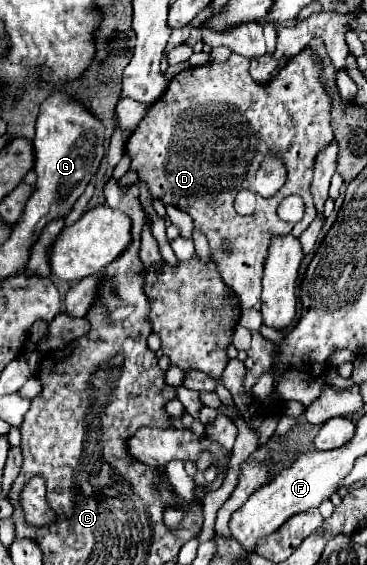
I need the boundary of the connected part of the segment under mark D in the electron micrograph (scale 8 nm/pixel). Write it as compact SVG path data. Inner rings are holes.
M305 49L295 55L295 59L287 63L279 77L271 81L271 85L255 83L249 75L249 61L235 53L223 63L207 63L203 67L185 69L169 81L165 95L155 101L149 115L141 119L141 123L125 143L125 151L133 159L131 169L139 171L139 183L149 185L153 199L159 197L165 205L175 203L191 215L195 229L207 235L211 255L223 275L223 281L239 297L241 309L253 309L255 303L259 303L261 299L261 277L271 239L279 235L301 237L301 233L315 219L315 205L309 191L313 179L313 165L319 151L333 141L331 103L319 77L321 63L317 61L313 49ZM269 151L275 151L285 161L287 183L275 197L259 199L261 205L257 205L257 211L253 215L239 215L233 209L233 199L241 189L251 187L251 181L255 179L255 169L269 155ZM289 195L301 195L305 201L305 217L299 223L287 223L277 217L279 203ZM225 243L231 245L229 253L223 251Z

